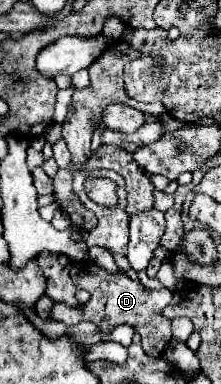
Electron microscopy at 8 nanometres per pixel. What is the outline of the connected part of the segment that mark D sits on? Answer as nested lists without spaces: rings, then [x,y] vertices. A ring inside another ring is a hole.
[[[74,263],[70,269],[70,277],[76,287],[86,289],[90,293],[90,299],[80,310],[64,303],[55,303],[50,313],[52,319],[60,321],[68,327],[83,321],[92,322],[99,329],[114,329],[118,325],[129,324],[138,329],[138,333],[142,337],[144,353],[148,353],[148,357],[162,357],[164,349],[172,341],[170,319],[166,319],[162,315],[162,309],[172,299],[172,291],[168,291],[168,289],[150,291],[150,289],[144,289],[138,281],[132,281],[122,271],[108,273],[106,269],[96,269],[96,267],[84,265],[84,263]],[[94,283],[108,283],[108,285],[94,285]]]

